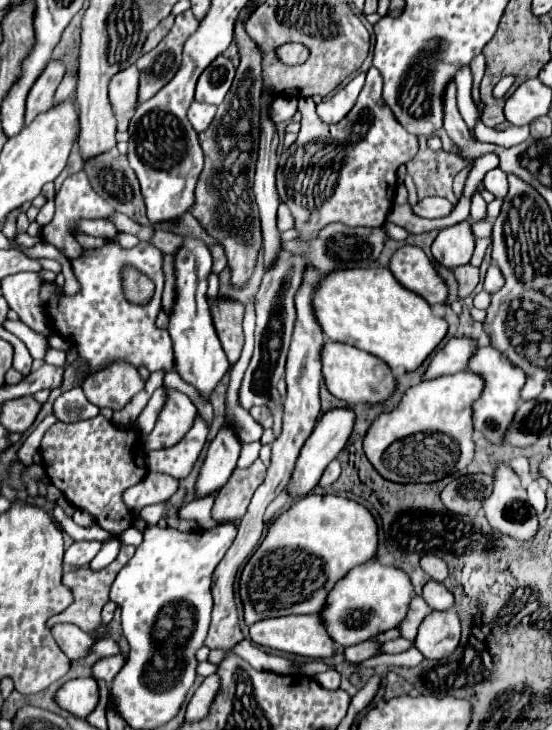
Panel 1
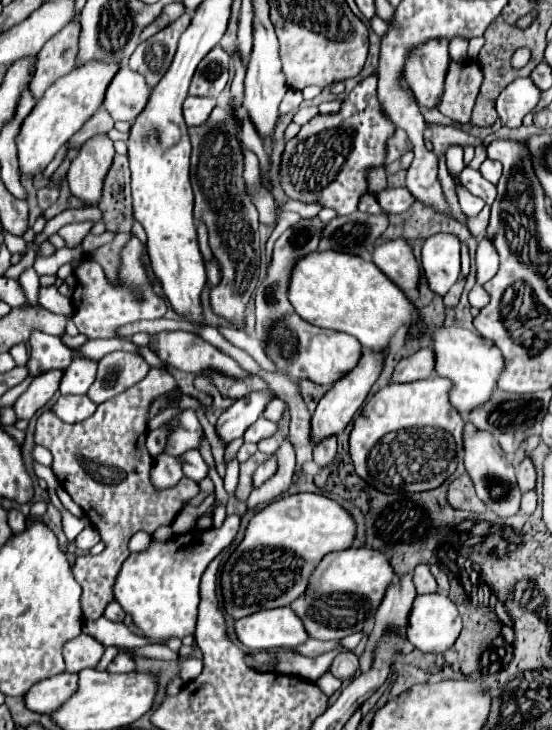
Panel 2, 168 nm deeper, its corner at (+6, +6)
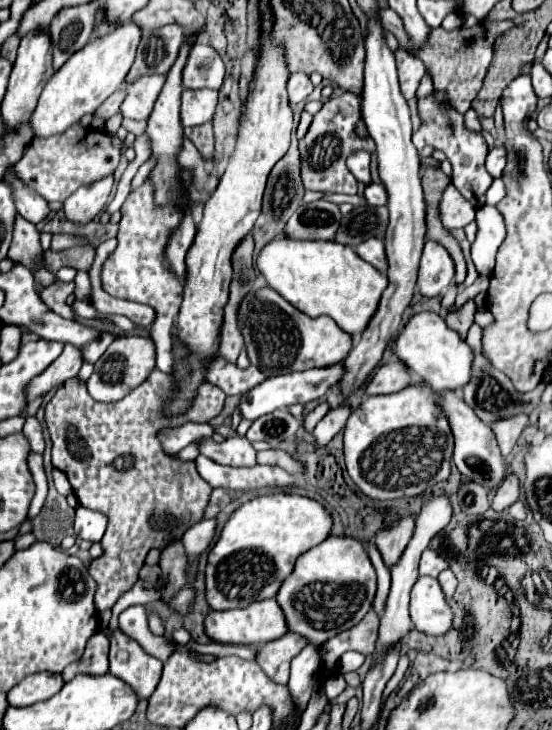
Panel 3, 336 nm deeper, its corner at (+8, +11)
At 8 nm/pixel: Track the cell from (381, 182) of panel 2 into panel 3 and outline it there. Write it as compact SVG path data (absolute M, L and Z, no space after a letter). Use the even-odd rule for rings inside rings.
M355 151L347 157L347 167L355 175L357 181L363 181L365 185L371 183L369 175L369 153L367 151Z

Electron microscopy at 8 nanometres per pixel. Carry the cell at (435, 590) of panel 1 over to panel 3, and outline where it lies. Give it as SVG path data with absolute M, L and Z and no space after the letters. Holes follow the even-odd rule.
M427 549L421 557L421 563L419 563L419 575L429 575L429 577L437 577L441 571L449 569L449 563L435 551Z

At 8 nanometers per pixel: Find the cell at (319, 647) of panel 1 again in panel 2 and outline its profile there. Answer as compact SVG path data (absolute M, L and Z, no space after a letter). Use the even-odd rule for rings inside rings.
M289 606L245 616L235 622L235 632L237 638L253 652L273 648L295 650L309 640L301 618L297 618Z

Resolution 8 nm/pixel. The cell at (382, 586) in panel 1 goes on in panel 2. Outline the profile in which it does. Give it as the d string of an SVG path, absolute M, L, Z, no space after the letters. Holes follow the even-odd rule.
M349 548L341 552L327 554L313 578L309 580L309 590L291 604L293 612L303 620L305 630L317 640L341 640L363 628L371 628L373 616L385 596L387 586L393 582L393 568L385 554L369 548Z

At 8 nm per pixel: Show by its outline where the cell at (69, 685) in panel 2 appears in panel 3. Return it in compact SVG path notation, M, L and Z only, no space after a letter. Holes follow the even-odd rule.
M37 673L37 675L25 677L19 685L15 685L7 693L7 701L13 707L27 707L27 705L33 705L33 703L39 703L39 701L47 701L49 697L59 693L59 689L63 685L65 683L63 683L61 675Z

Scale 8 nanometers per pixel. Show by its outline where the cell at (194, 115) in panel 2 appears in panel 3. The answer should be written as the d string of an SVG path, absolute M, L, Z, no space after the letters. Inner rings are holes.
M183 89L181 93L181 125L195 127L211 121L217 105L215 89Z

